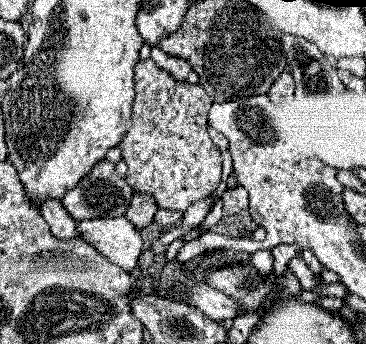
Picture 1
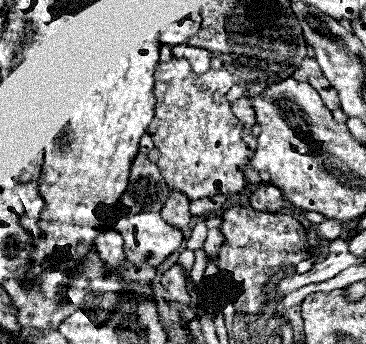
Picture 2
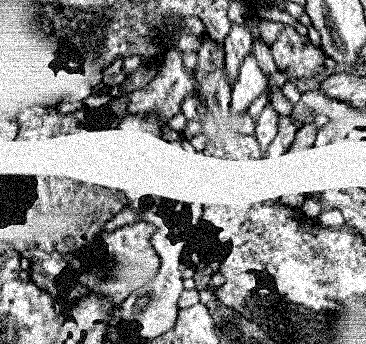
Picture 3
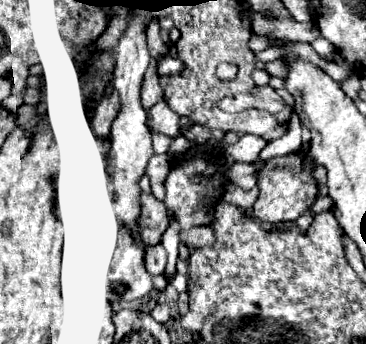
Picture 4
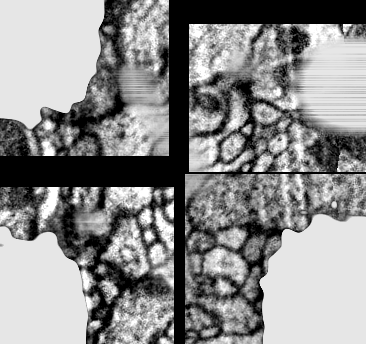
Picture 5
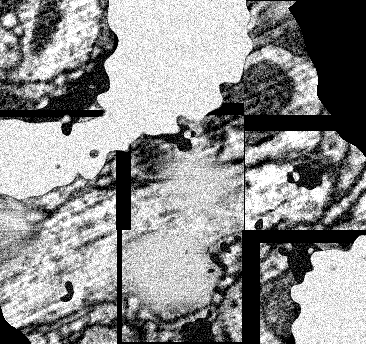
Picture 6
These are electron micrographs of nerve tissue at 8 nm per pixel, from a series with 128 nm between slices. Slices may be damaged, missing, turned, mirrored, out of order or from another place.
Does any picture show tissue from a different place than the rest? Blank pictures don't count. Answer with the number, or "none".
none

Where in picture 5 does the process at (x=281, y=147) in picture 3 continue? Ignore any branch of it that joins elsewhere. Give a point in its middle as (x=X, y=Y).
(x=234, y=237)

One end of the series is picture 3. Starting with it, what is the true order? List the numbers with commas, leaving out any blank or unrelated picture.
3, 5, 4, 6, 2, 1

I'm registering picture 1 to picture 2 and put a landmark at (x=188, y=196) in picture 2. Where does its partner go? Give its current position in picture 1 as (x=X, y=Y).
(x=154, y=210)

